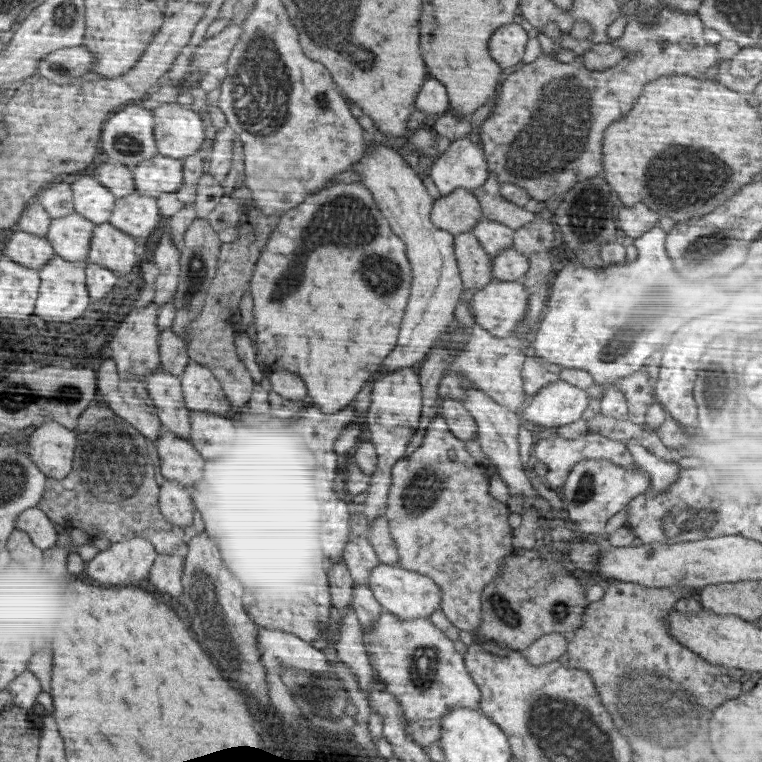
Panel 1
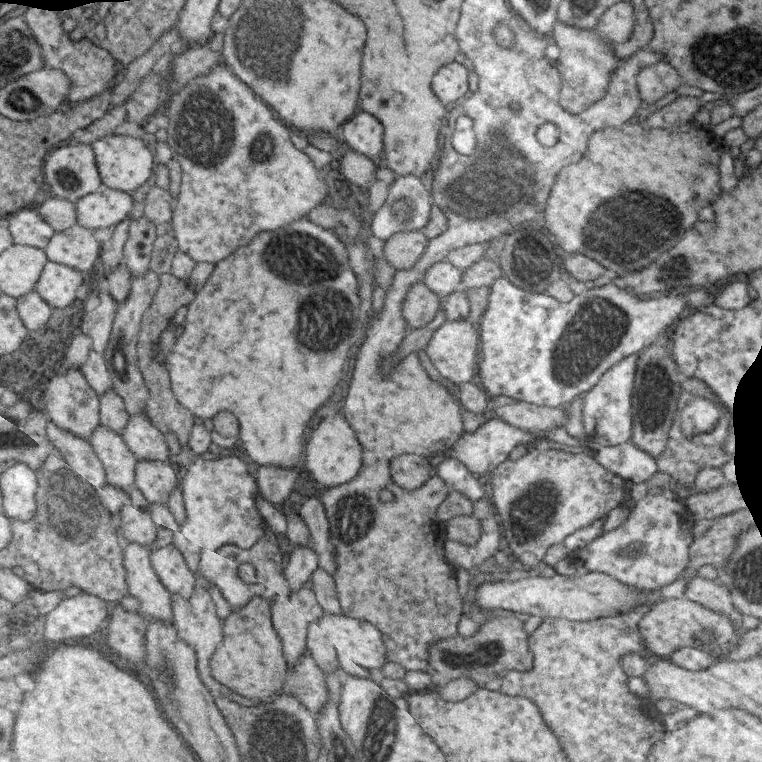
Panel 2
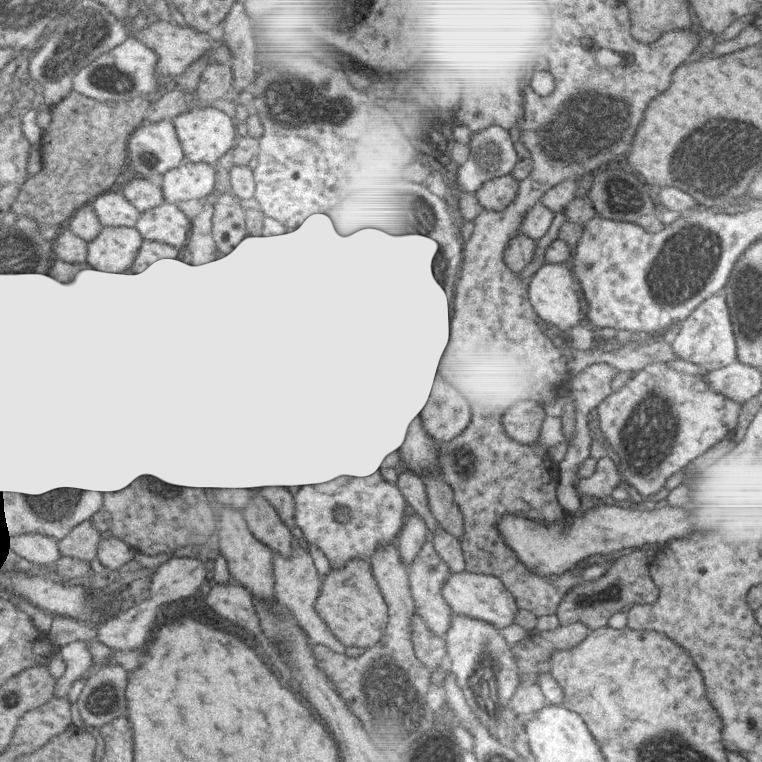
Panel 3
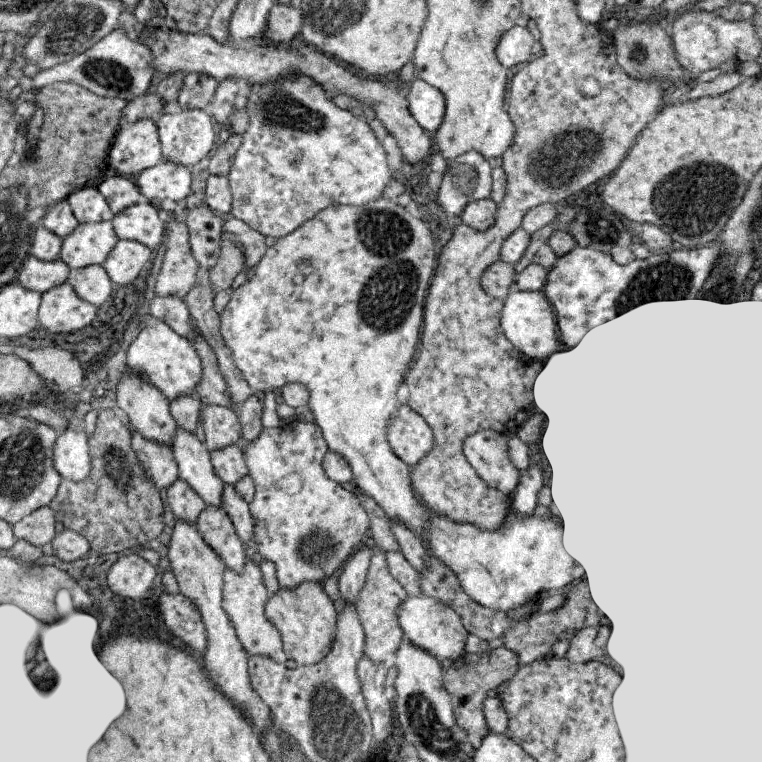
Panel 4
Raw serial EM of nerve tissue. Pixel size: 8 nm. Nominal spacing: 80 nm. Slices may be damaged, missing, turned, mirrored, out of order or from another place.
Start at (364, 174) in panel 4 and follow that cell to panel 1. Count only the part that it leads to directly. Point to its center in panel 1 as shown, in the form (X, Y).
(296, 131)

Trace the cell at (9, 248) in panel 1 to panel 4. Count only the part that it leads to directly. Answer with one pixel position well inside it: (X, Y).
(36, 275)

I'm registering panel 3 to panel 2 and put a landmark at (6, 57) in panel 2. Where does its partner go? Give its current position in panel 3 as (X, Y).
(77, 38)

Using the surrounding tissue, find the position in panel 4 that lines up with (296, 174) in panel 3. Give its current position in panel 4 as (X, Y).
(272, 180)

